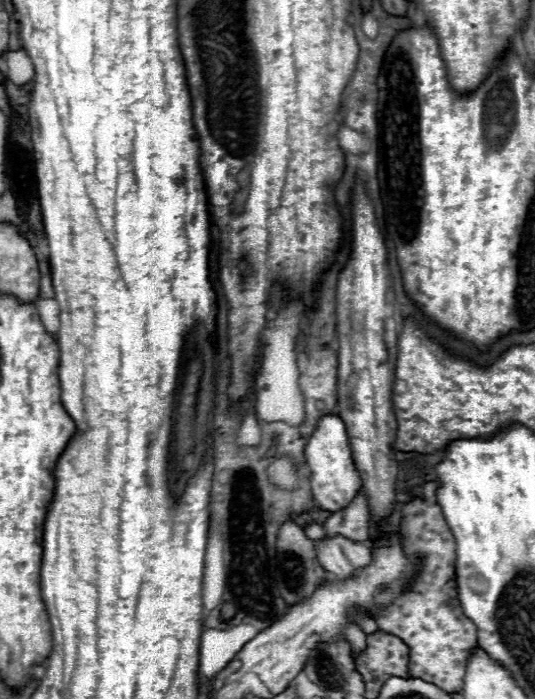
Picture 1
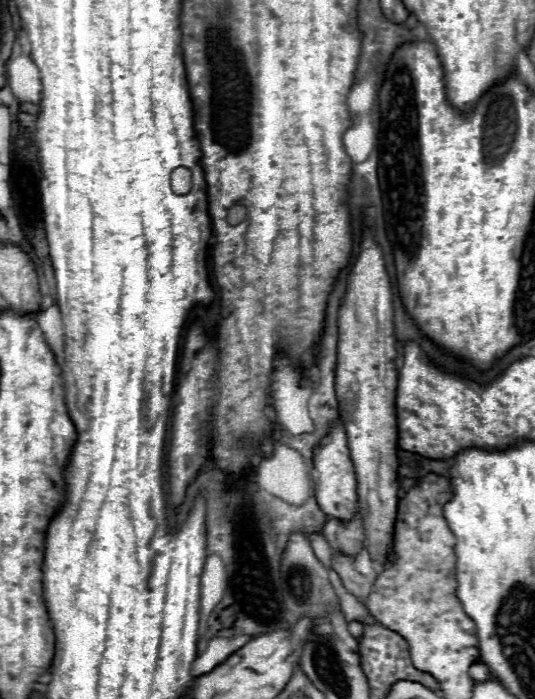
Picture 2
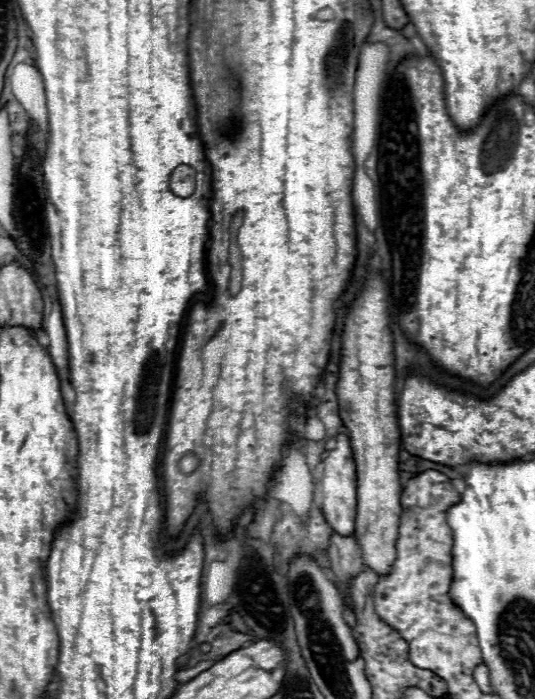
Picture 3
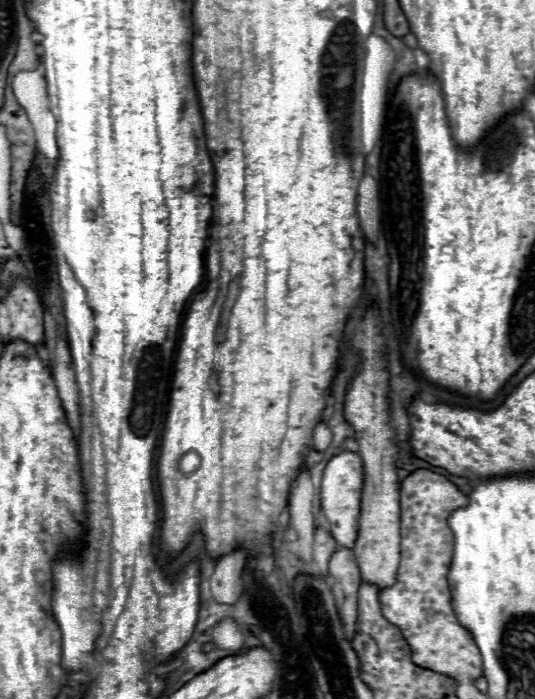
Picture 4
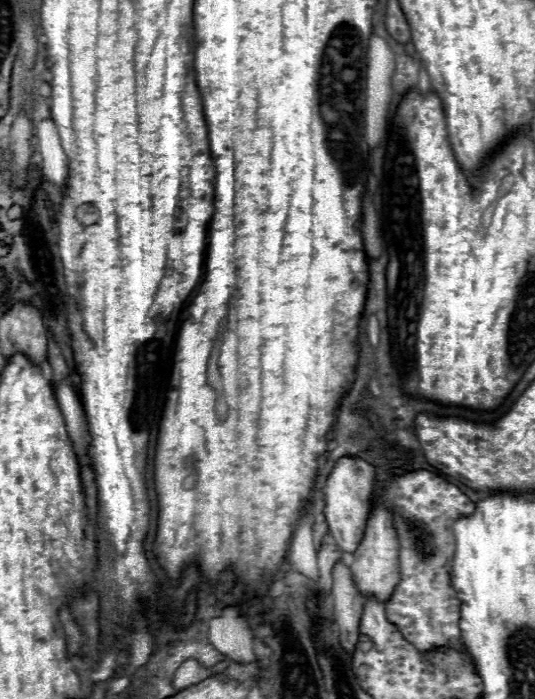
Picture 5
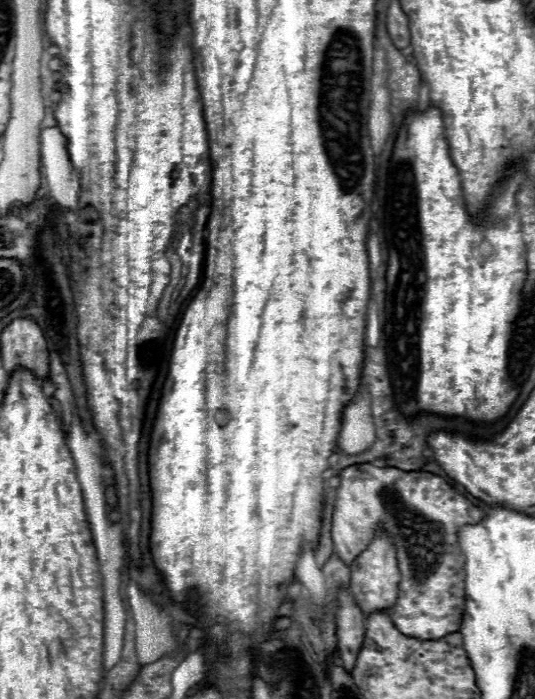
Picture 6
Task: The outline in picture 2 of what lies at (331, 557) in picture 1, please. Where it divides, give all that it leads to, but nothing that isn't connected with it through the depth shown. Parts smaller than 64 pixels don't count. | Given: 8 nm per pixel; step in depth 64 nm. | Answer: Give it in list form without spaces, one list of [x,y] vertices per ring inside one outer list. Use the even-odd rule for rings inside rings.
[[[362,550],[356,562],[352,562],[346,556],[334,556],[332,568],[338,572],[338,576],[342,578],[342,584],[348,588],[348,592],[352,592],[360,602],[366,602],[366,598],[372,592],[372,584],[376,580],[374,562],[370,560],[368,552]]]

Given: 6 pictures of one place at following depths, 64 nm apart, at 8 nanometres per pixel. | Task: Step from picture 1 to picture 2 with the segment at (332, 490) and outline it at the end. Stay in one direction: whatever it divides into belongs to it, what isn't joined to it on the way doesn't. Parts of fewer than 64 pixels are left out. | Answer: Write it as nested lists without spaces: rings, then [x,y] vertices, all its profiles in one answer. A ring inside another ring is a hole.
[[[336,426],[328,434],[330,444],[320,444],[314,450],[314,470],[316,470],[316,500],[322,508],[322,512],[330,518],[338,518],[342,522],[352,520],[356,514],[356,474],[354,474],[354,464],[350,460],[350,450],[348,450],[348,440],[346,432],[342,426]],[[350,498],[352,500],[344,500]]]

